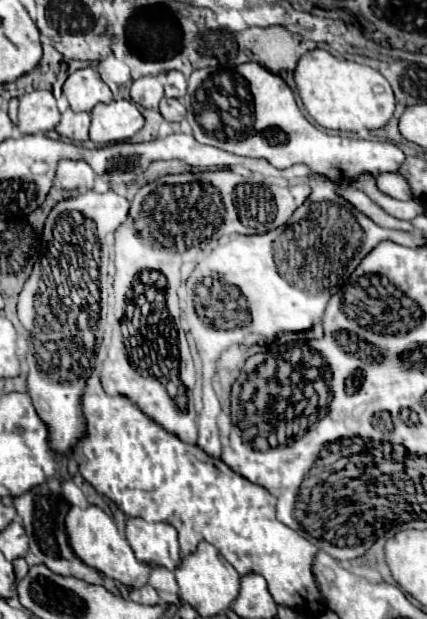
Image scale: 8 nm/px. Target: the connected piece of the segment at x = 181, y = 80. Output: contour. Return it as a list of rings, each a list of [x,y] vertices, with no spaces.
[[[167,73],[165,77],[165,97],[175,97],[175,99],[181,99],[185,95],[185,89],[187,89],[187,79],[181,75],[181,73]]]

